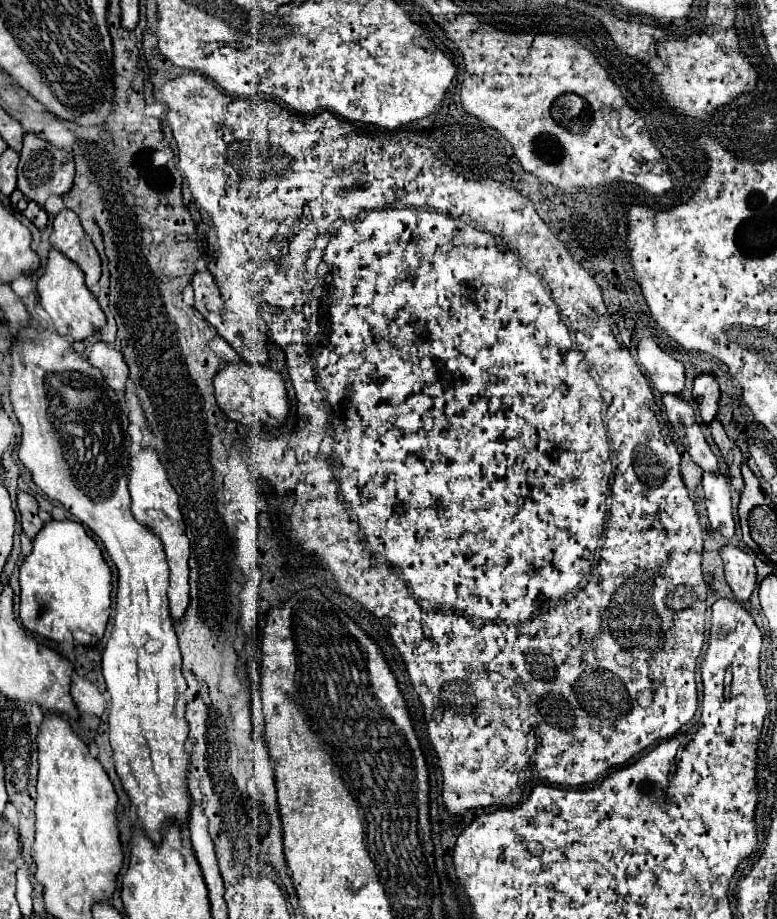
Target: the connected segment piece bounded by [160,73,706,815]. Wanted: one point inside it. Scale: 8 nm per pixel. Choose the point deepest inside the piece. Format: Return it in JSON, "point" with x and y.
{"point":[473,454]}

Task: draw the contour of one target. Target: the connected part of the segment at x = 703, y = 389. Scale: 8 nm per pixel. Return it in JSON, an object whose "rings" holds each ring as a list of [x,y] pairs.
{"rings":[[[700,375],[694,379],[694,401],[698,403],[700,417],[706,425],[710,425],[716,415],[718,415],[718,399],[720,399],[720,389],[718,383],[712,375]]]}

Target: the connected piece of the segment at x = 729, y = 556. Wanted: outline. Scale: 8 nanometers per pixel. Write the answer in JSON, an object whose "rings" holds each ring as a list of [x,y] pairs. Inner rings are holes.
{"rings":[[[728,545],[722,549],[722,559],[724,559],[726,581],[734,597],[738,601],[748,601],[756,587],[756,567],[754,567],[753,555]]]}

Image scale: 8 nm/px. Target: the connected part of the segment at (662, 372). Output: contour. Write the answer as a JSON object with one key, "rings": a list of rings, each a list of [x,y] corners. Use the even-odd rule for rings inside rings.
{"rings":[[[640,339],[638,343],[638,359],[644,367],[648,379],[654,387],[664,395],[680,395],[684,389],[684,365],[674,361],[668,353],[664,353],[652,339]]]}

